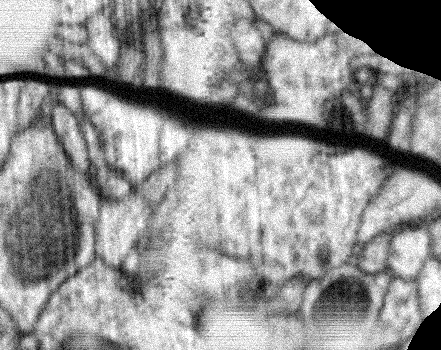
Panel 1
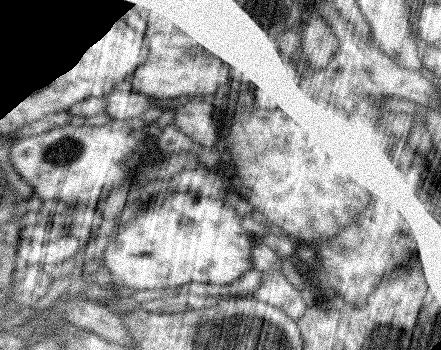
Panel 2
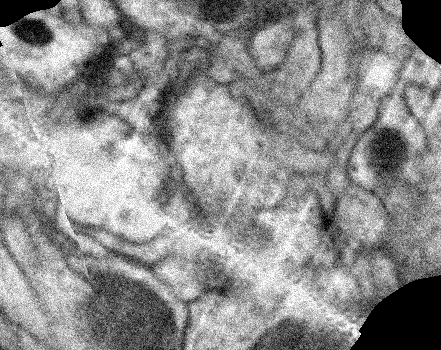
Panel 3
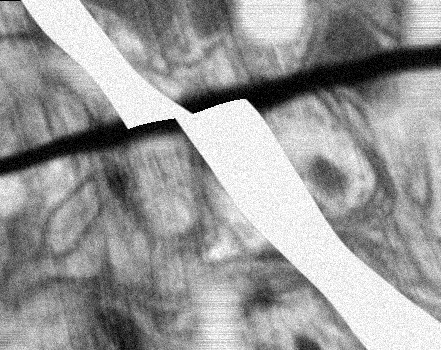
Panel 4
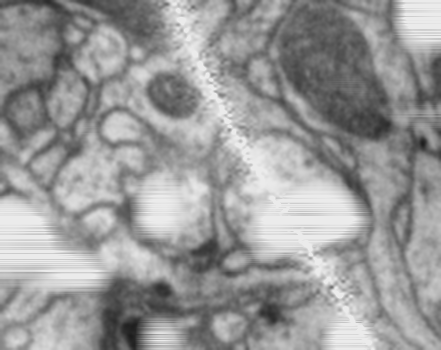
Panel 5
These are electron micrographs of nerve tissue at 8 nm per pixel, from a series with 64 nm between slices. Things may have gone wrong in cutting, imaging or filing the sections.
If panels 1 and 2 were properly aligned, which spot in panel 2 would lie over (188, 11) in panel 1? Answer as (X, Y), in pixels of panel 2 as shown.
(56, 162)

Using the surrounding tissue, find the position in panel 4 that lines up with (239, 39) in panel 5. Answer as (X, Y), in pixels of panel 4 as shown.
(278, 62)

